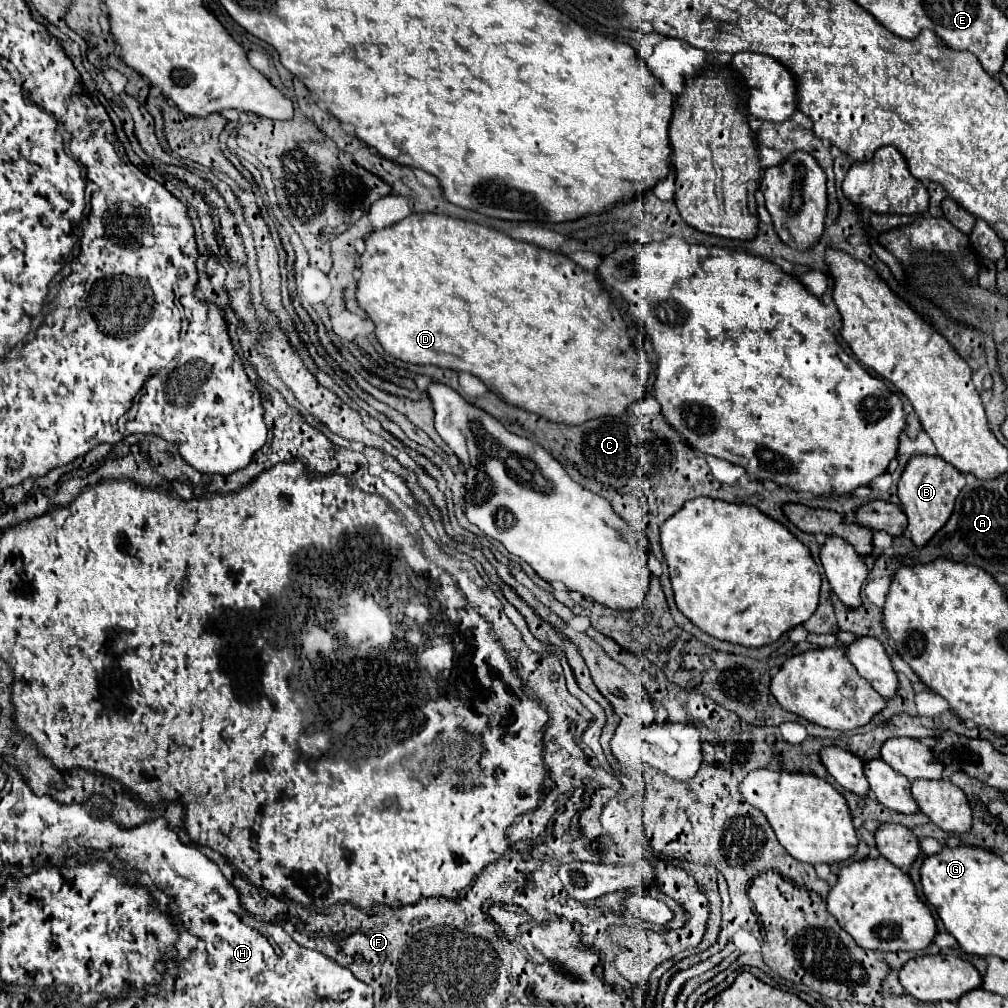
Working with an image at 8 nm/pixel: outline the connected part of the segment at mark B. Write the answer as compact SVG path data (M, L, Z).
M938 455L910 457L898 481L898 499L902 511L908 517L908 531L912 535L912 541L918 547L926 545L926 541L950 519L954 501L962 491L962 487L964 487L964 473L960 473L956 467L950 467L942 457Z

